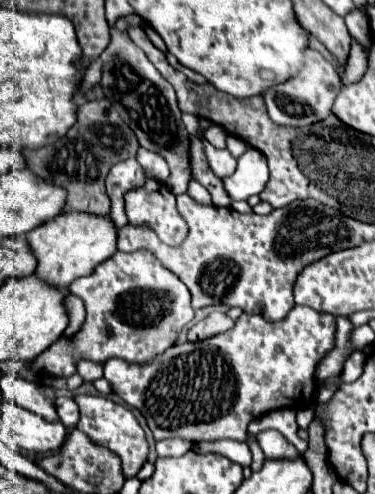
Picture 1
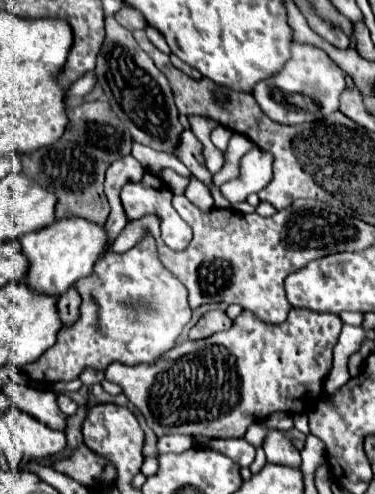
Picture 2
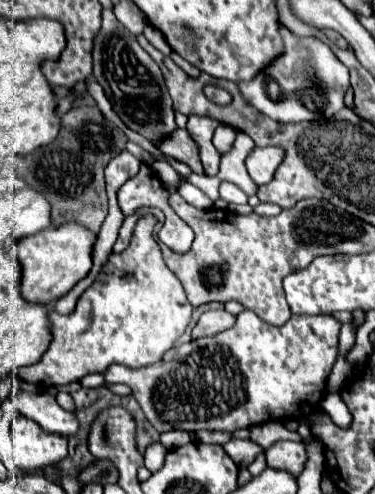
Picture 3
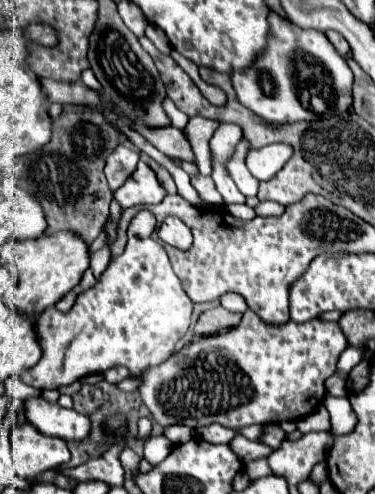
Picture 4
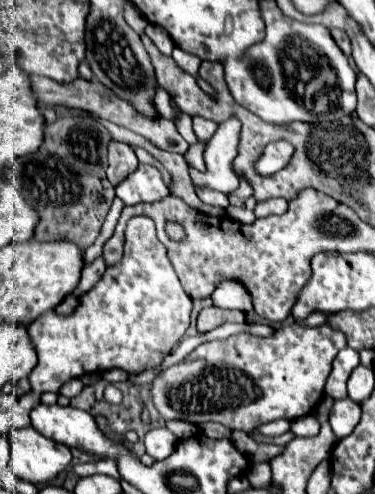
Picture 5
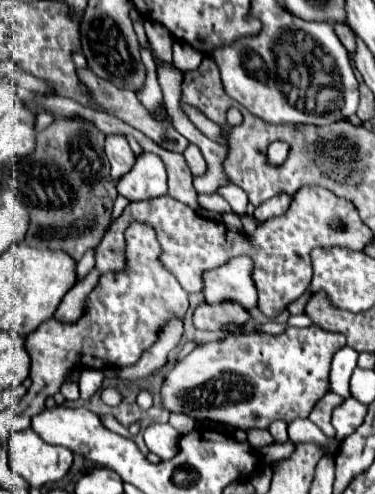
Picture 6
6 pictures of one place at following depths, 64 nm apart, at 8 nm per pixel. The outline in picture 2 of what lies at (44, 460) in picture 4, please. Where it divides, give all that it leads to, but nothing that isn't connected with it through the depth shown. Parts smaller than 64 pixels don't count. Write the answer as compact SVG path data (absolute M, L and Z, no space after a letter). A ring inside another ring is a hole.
M16 406L8 410L4 420L24 462L38 462L42 458L56 456L66 448L64 432L46 428L36 418L26 416L26 412L20 412L20 408Z

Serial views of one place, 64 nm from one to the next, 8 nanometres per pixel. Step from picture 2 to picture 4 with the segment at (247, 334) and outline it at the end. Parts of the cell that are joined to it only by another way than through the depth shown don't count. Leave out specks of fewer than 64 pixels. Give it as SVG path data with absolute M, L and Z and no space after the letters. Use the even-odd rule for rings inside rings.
M246 310L244 312L244 318L242 322L232 328L228 334L224 336L214 336L214 338L194 338L194 342L186 348L186 350L180 350L180 352L174 352L164 364L156 366L156 368L150 368L150 372L144 372L142 374L142 386L140 386L140 392L142 392L142 400L144 404L150 408L152 416L156 422L160 422L162 426L170 426L170 424L186 424L186 426L192 426L192 428L200 428L200 426L208 426L212 422L216 424L222 424L226 428L232 428L232 430L238 430L238 428L246 428L250 424L276 424L276 422L282 422L282 420L298 420L298 418L304 418L308 414L312 414L324 400L326 396L326 388L324 388L324 382L326 378L336 370L336 362L338 362L338 356L340 352L348 346L346 342L346 336L342 334L340 326L336 322L322 322L318 318L310 320L310 322L304 322L304 324L296 324L296 322L286 322L282 326L270 326L266 322L262 322L252 310ZM110 368L108 372L104 372L104 380L116 384L116 382L122 382L124 378L128 378L130 372L126 368Z

